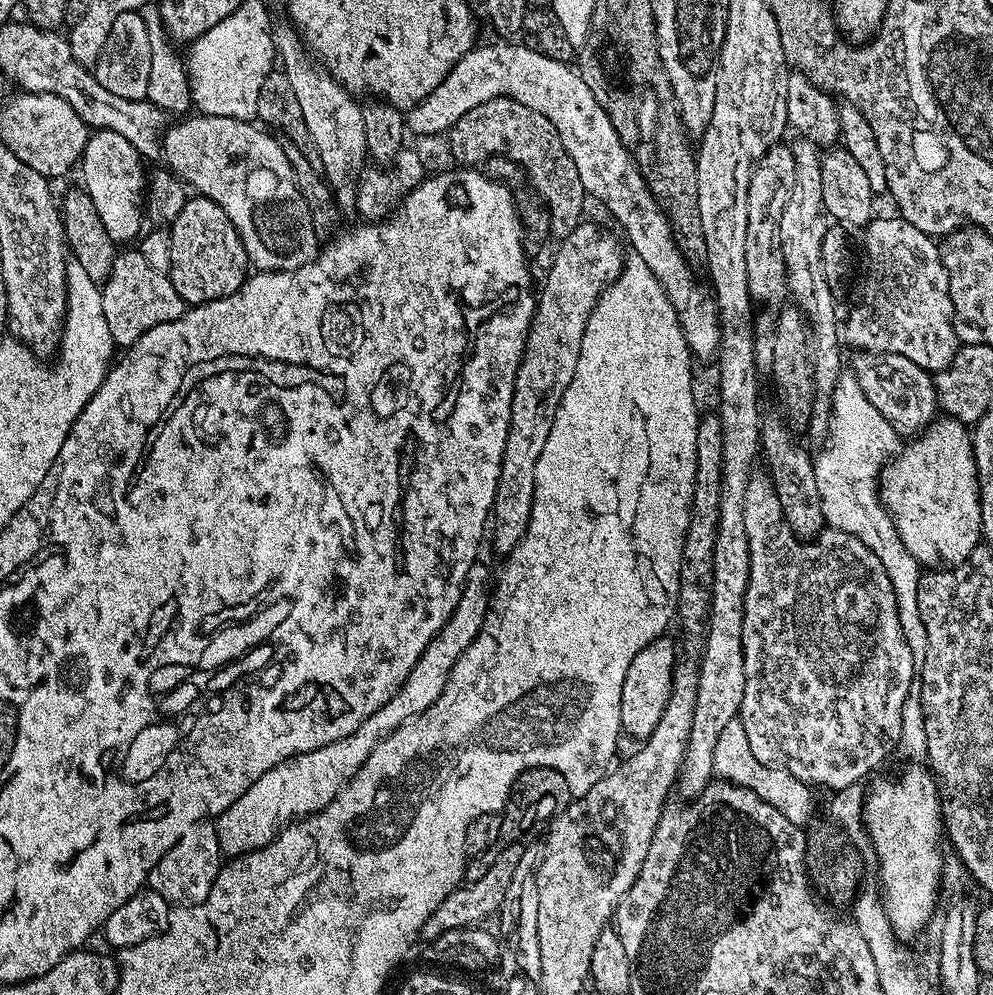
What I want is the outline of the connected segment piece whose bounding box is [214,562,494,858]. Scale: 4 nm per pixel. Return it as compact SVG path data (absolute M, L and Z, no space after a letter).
M483 562L470 566L466 574L466 582L462 586L462 594L458 598L458 606L454 606L454 614L438 630L438 634L422 650L422 658L414 662L414 670L402 682L402 686L354 734L346 734L346 738L338 738L338 742L330 742L330 746L322 746L313 752L291 756L286 762L278 762L274 770L266 770L242 798L238 798L225 812L215 817L214 823L220 851L225 857L235 858L244 856L259 848L265 848L283 828L306 816L313 816L321 812L333 798L341 792L350 778L358 774L358 770L370 758L374 746L378 746L398 726L408 720L413 720L418 714L430 710L434 702L446 690L446 682L450 678L450 670L454 670L454 662L466 654L466 650L478 638L478 630L482 630L482 622L488 613L488 601L494 587L494 572L487 568Z

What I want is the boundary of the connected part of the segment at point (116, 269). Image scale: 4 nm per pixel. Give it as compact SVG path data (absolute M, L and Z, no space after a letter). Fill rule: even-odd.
M117 251L114 266L102 285L101 296L113 342L121 349L131 348L142 334L146 334L146 330L177 320L186 311L185 302L178 290L174 290L171 279L161 272L140 252Z

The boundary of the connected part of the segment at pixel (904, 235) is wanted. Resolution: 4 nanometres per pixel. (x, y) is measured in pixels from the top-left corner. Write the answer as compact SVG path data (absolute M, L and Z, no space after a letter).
M899 215L874 218L863 229L864 277L860 280L860 301L848 312L848 321L842 324L842 340L852 350L860 352L889 352L910 358L928 373L935 374L952 363L958 351L958 337L954 323L950 282L946 266L940 261L937 241L927 236L918 226L900 219Z

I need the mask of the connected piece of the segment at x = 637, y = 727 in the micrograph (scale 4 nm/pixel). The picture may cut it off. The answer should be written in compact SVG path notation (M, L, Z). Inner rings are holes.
M668 638L650 642L641 652L634 654L634 662L630 662L630 670L626 670L626 678L622 682L620 726L625 737L633 736L636 742L643 742L654 726L658 726L658 718L662 718L662 710L666 710L666 702L670 702L672 675L677 659L677 645L675 648Z

